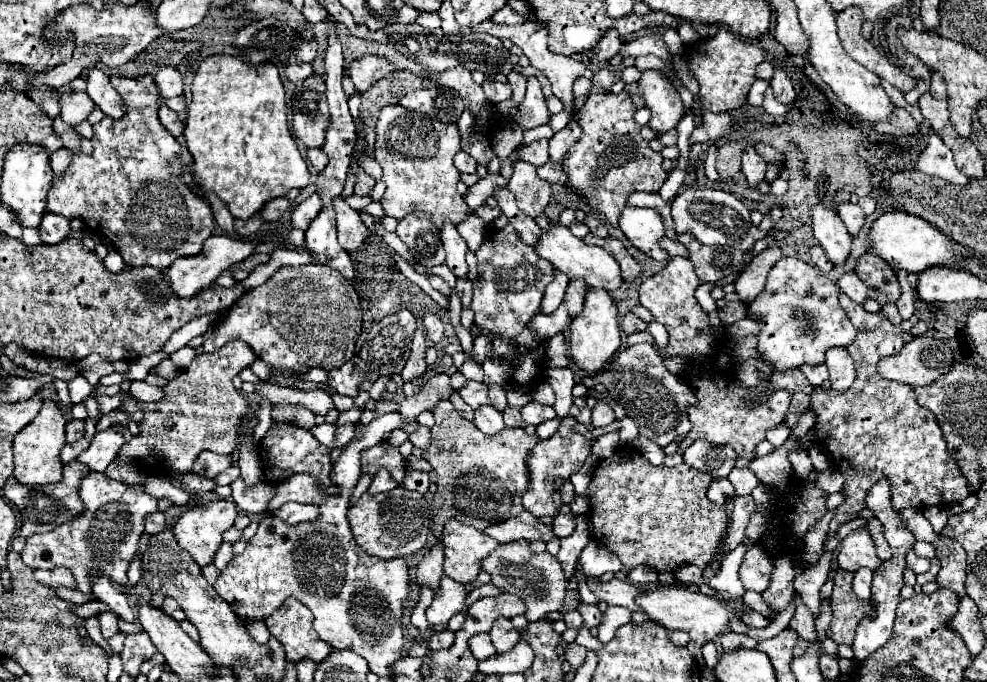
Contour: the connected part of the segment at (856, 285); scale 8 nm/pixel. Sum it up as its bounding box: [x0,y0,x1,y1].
[837,272,867,304]

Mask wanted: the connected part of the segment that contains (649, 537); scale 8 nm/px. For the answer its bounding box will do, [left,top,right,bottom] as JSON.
[589,446,729,572]

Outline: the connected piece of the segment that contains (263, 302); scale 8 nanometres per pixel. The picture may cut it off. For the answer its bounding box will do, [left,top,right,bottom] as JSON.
[203,264,361,384]

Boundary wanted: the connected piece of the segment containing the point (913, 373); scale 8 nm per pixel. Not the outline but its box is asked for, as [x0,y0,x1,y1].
[877,336,953,386]

